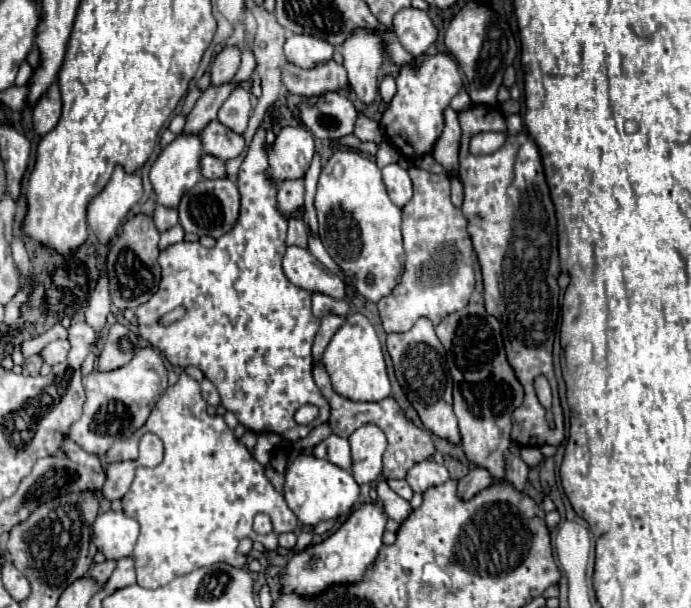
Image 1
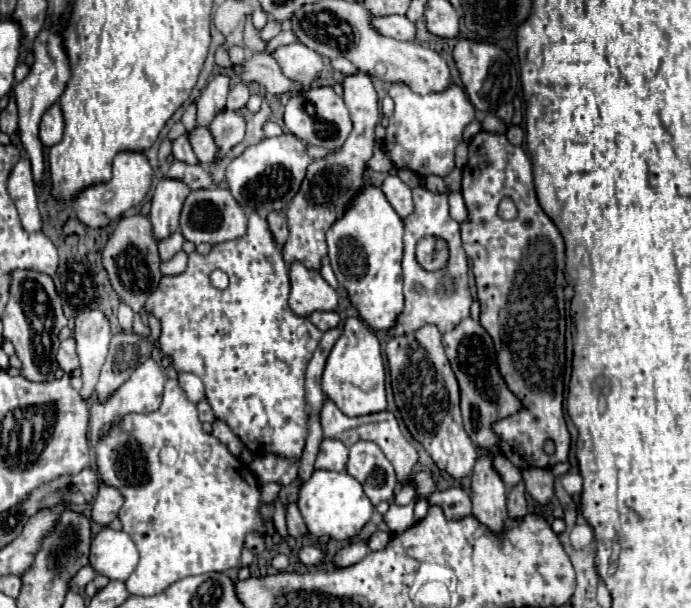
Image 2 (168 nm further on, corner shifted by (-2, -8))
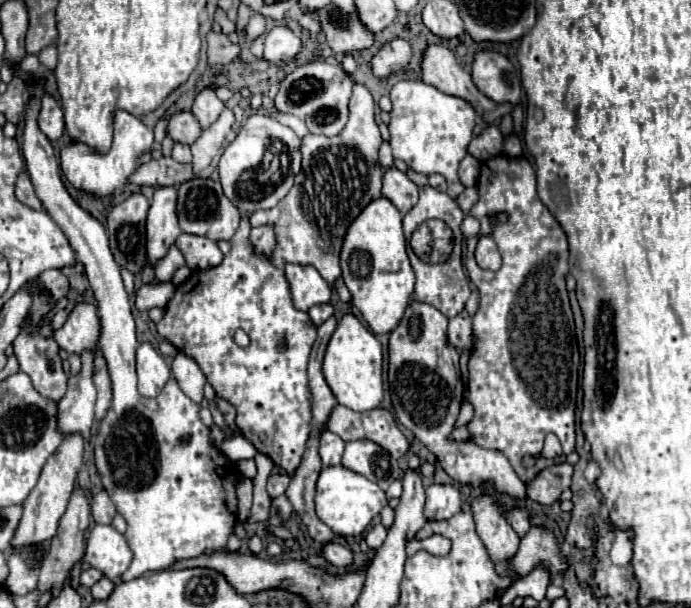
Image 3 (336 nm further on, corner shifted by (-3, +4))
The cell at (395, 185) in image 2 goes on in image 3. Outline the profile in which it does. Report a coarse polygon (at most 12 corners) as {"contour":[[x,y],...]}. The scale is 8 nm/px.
{"contour":[[393,166],[383,174],[383,196],[401,214],[417,202],[417,186]]}

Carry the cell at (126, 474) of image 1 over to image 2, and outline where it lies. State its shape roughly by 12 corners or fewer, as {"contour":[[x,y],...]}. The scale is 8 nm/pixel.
{"contour":[[100,484],[92,504],[92,520],[108,526],[118,518],[122,496]]}

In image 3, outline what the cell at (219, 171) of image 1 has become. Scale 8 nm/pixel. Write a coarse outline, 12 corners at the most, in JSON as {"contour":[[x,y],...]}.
{"contour":[[163,156],[133,172],[129,182],[159,188],[193,178],[191,164]]}

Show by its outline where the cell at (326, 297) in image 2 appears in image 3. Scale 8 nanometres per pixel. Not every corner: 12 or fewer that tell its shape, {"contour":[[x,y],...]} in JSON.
{"contour":[[287,264],[293,306],[307,312],[333,288],[313,266]]}

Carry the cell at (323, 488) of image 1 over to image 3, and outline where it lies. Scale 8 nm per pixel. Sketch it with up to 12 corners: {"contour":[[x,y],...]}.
{"contour":[[345,466],[321,468],[315,512],[359,536],[385,492]]}

